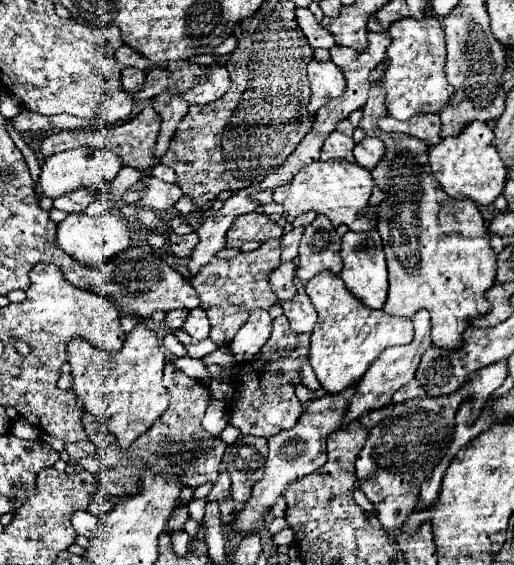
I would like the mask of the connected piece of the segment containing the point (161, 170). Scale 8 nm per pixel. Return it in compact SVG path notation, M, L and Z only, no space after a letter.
M159 163L157 167L153 167L153 175L155 175L155 177L159 177L161 181L169 181L169 183L173 183L173 181L177 179L175 171L173 171L173 169L169 169L169 167L167 167L167 165L163 165L163 163Z

